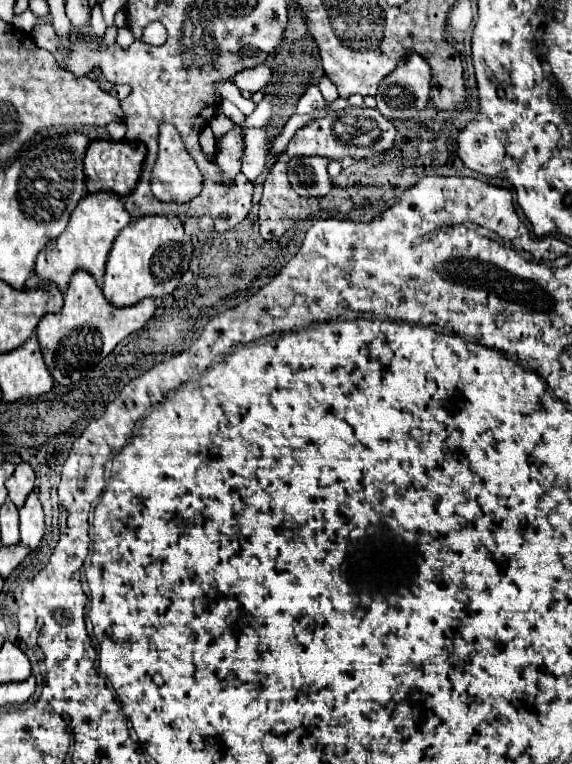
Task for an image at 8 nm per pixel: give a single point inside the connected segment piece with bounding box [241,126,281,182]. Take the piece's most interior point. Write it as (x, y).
(256, 140)

